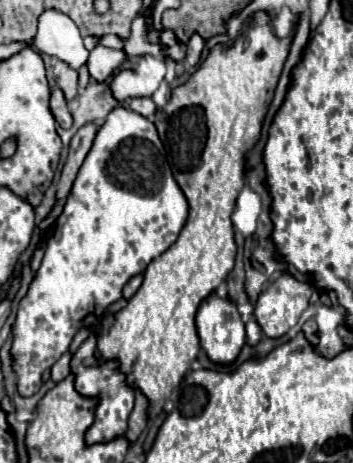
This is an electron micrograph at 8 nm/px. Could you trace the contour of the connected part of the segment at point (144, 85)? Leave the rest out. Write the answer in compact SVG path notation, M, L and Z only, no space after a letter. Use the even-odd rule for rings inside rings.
M150 54L142 56L134 70L122 70L112 80L112 94L120 102L136 96L152 96L164 82L166 62Z

